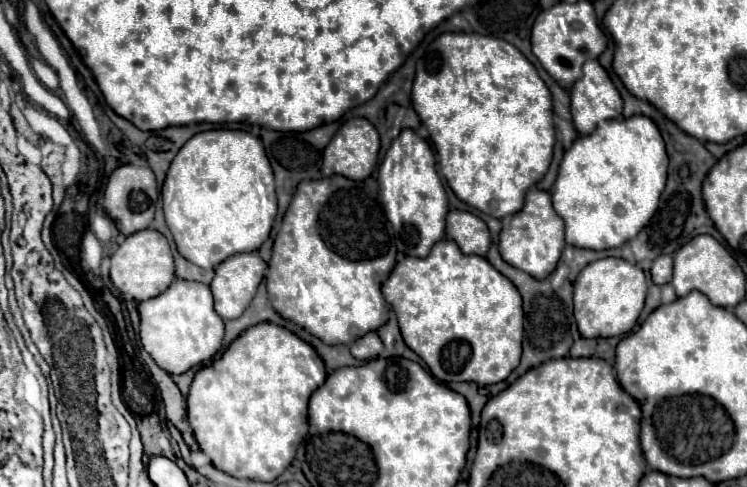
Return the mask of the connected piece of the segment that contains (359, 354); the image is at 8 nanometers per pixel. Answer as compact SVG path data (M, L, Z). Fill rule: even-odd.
M371 331L371 333L363 335L361 339L357 339L355 343L351 343L349 349L351 349L353 357L367 361L367 359L375 359L383 353L383 343L381 343L379 335L375 331Z

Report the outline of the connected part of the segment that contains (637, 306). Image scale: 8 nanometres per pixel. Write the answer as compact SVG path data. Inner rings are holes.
M605 257L589 263L575 279L575 321L579 325L579 333L583 337L615 337L629 333L645 303L645 273L637 263L629 263L617 257Z

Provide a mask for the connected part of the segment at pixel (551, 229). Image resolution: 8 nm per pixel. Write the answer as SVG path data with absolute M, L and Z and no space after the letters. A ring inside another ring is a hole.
M531 187L527 191L527 195L525 195L523 209L517 211L509 219L507 227L501 229L501 235L499 235L501 257L509 265L513 265L513 267L537 277L537 279L543 279L555 269L563 247L565 247L563 219L555 213L555 209L551 205L551 195L547 191L543 191L543 189Z

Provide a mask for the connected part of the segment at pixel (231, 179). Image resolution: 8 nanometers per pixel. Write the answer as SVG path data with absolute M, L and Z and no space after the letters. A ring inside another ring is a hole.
M211 129L193 135L171 161L161 197L177 251L203 269L213 269L235 253L257 251L269 237L277 215L275 179L263 143L241 129Z

